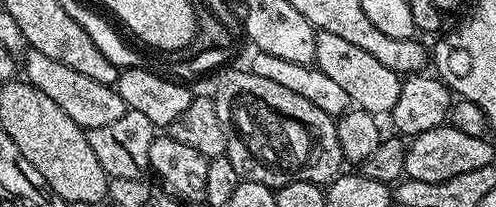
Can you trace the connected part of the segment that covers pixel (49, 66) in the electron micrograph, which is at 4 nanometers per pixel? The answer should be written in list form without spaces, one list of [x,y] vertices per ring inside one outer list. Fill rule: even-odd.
[[[30,48],[23,59],[23,71],[26,80],[46,94],[55,102],[73,121],[85,130],[98,128],[102,125],[109,125],[112,121],[117,121],[127,110],[125,102],[119,97],[116,88],[103,84],[86,77],[83,73],[78,73],[70,66],[62,62],[54,61],[51,57],[46,57],[38,50]]]

